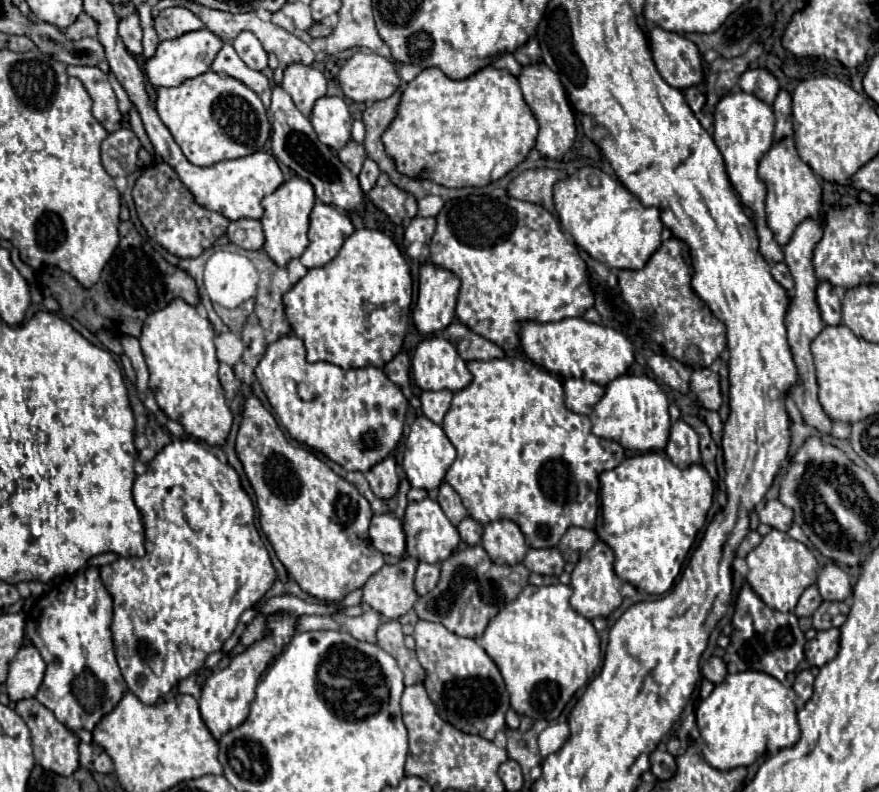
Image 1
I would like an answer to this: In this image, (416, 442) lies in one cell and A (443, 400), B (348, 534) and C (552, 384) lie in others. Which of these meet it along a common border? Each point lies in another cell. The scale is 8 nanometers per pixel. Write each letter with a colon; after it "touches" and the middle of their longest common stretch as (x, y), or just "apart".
A: touches (431, 421)
B: apart
C: touches (454, 449)

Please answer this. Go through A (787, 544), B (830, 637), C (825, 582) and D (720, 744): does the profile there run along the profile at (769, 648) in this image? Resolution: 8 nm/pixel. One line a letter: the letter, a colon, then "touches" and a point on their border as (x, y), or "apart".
A: touches (764, 602)
B: touches (804, 650)
C: apart
D: touches (758, 671)

